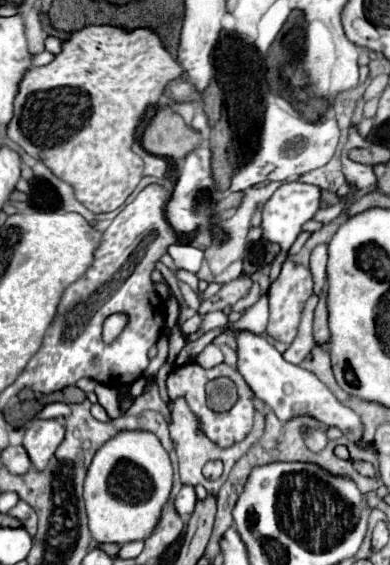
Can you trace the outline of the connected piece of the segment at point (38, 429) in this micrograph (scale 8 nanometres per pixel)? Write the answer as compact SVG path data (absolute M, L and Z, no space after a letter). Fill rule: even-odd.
M55 418L31 420L27 424L23 446L27 448L33 466L43 470L49 464L51 456L55 454L57 446L63 442L63 438L65 438L65 426Z

